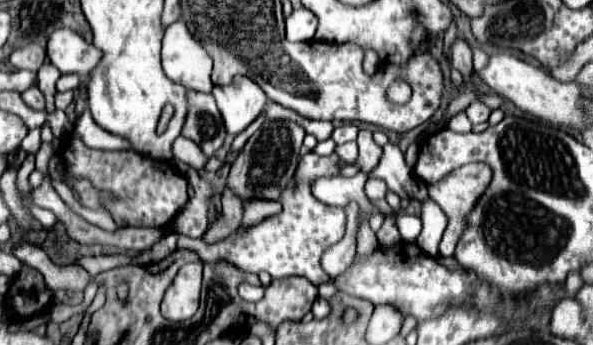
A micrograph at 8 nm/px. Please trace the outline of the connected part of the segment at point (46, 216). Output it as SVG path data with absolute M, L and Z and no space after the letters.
M31 208L31 214L33 214L33 218L37 218L37 222L41 222L47 230L51 230L51 228L55 226L55 222L57 222L57 218L53 216L53 212L43 210L43 208Z

